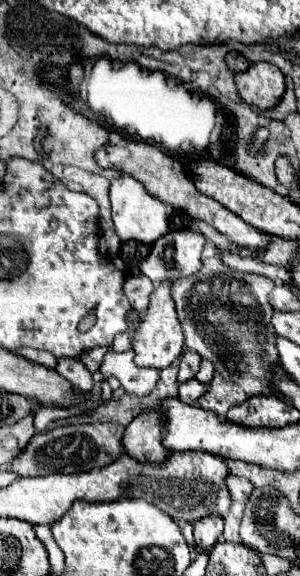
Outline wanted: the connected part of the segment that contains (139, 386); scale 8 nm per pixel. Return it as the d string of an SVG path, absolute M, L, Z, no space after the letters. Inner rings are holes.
M109 350L103 358L101 372L105 378L117 376L125 394L129 396L147 396L159 382L159 370L155 368L137 368L133 364L133 352L113 352Z

